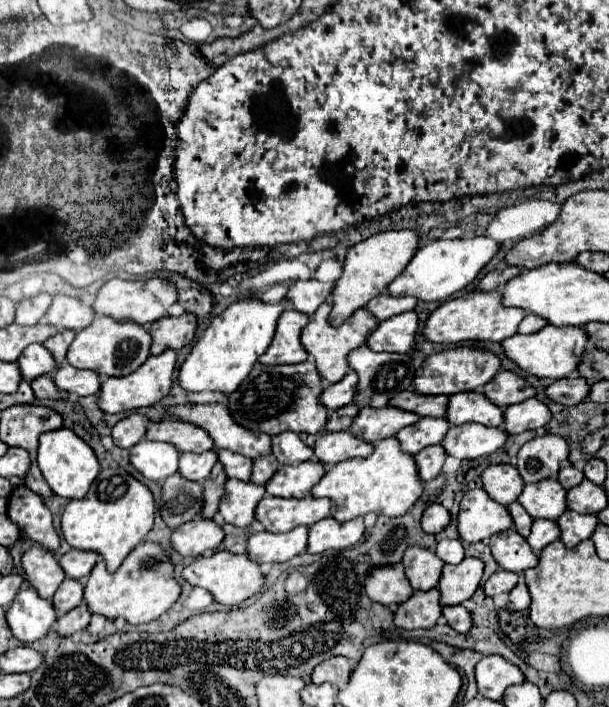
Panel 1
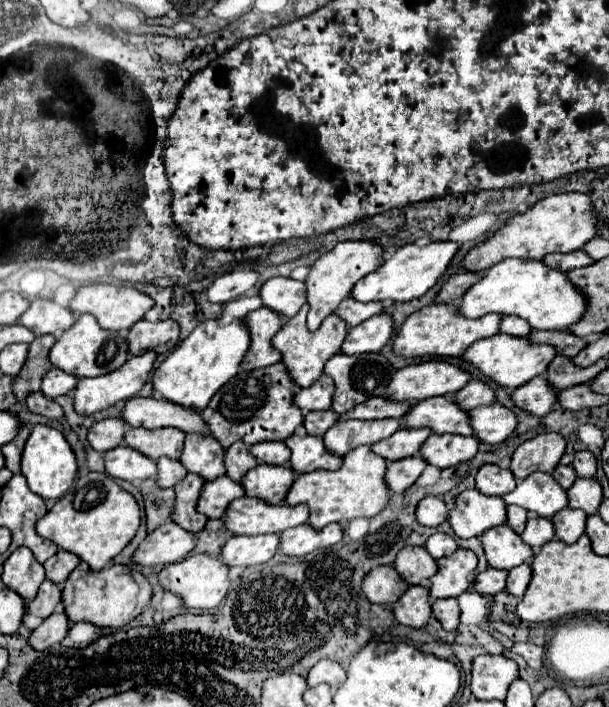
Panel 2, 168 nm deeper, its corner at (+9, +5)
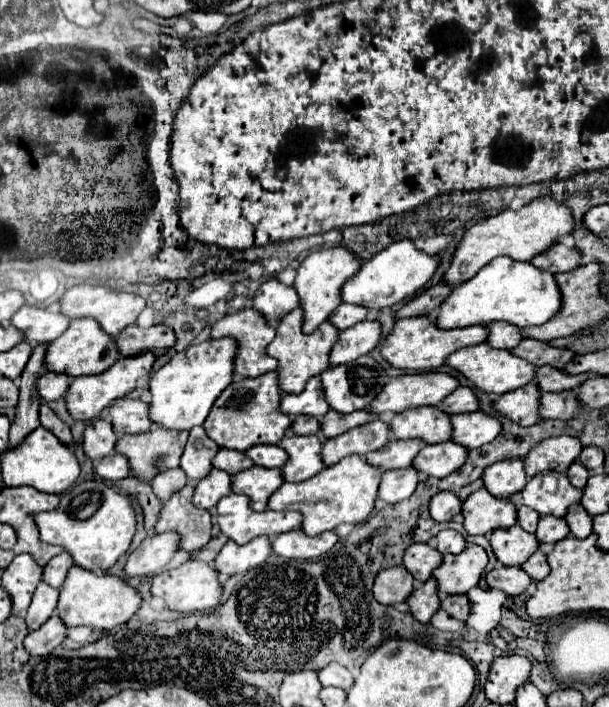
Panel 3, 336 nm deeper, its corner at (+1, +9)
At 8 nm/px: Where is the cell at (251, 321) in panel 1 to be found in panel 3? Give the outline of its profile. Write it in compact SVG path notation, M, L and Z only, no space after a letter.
M219 338L219 340L205 340L205 342L199 342L199 344L193 344L185 354L175 354L161 370L157 370L155 374L153 374L153 378L151 378L151 396L153 396L153 400L149 402L149 418L151 418L151 422L153 424L157 424L157 426L163 426L163 428L167 428L167 430L191 430L193 426L201 426L203 422L205 422L205 418L207 418L207 414L209 414L209 410L211 410L211 406L213 406L213 402L215 402L215 398L231 384L231 378L233 378L233 360L235 360L235 340L231 340L231 338Z

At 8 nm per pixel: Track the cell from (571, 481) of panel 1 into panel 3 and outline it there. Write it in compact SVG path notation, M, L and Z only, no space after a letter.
M573 462L573 464L569 466L569 470L567 470L567 476L569 476L569 480L571 480L571 484L573 484L575 488L585 488L587 478L589 478L589 470L583 468L583 464Z

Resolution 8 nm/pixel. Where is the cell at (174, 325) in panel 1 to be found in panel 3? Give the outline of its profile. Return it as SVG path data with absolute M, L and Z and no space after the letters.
M155 324L151 328L139 328L139 326L127 326L123 332L115 338L117 350L121 356L135 356L139 352L147 350L161 350L171 348L175 344L175 334L165 324Z

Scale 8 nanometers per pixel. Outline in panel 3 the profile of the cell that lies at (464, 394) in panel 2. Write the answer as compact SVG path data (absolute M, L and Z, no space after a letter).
M459 386L451 392L451 396L447 396L439 408L453 416L453 414L463 414L463 412L475 412L479 408L479 402L477 402L477 396L473 392L473 388L467 388L467 386Z

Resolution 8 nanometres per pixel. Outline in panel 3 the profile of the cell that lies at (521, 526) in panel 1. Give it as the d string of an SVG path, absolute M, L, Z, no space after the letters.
M527 506L519 508L519 518L517 518L519 526L527 532L535 532L537 530L537 522L539 522L539 514Z

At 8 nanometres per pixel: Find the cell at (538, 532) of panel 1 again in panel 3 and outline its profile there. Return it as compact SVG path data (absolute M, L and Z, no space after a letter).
M541 516L535 536L537 536L539 544L557 544L559 540L569 536L569 526L567 526L565 518Z

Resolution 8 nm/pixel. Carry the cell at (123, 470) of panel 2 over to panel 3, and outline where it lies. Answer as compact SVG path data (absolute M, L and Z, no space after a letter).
M111 454L107 458L103 458L97 466L95 466L95 474L103 480L121 480L121 478L127 478L129 476L129 468L127 468L127 460Z

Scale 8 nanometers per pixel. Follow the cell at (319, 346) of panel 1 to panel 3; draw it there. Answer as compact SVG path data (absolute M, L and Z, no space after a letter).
M295 308L293 312L281 318L275 340L267 346L267 354L277 360L279 388L281 392L287 392L287 394L303 392L311 376L319 376L323 370L327 370L327 352L331 352L331 344L335 344L335 336L339 336L339 330L331 322L323 322L309 336L301 332L301 324L303 324L303 310Z

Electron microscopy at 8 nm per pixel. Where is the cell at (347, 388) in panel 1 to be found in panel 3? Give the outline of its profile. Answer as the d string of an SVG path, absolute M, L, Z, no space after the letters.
M317 376L311 378L301 394L283 394L279 410L287 416L305 414L305 416L321 418L329 408L323 400L323 388L319 384L319 378Z

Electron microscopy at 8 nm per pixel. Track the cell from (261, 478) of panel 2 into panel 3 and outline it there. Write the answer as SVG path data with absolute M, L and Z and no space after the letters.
M249 468L231 476L231 490L249 498L249 506L257 512L267 508L269 496L283 484L279 468Z

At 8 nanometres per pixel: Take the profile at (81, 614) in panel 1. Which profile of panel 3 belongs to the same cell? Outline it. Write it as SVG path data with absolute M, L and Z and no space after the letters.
M53 614L39 630L27 634L25 650L31 656L47 656L65 640L65 630L59 616Z

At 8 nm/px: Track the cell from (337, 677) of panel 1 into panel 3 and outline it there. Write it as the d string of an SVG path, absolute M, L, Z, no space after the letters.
M329 664L319 672L319 682L323 686L337 686L343 690L349 690L353 686L353 676L345 666L339 664Z

